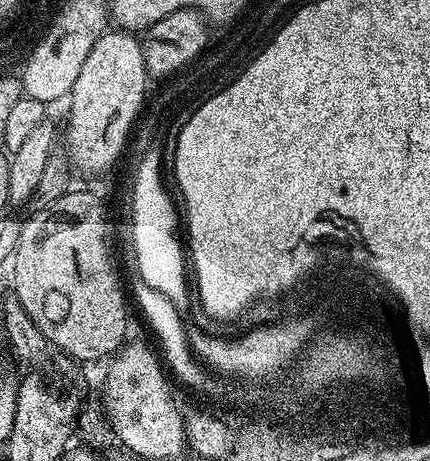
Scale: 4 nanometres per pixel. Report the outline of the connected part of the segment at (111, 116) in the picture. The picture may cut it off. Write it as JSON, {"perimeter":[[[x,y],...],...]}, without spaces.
{"perimeter":[[[119,28],[103,33],[93,48],[89,48],[89,56],[85,56],[81,72],[77,72],[77,80],[73,80],[69,95],[71,107],[67,110],[67,154],[79,170],[107,170],[118,158],[120,161],[136,119],[144,109],[143,93],[147,90],[149,75],[143,67],[143,48],[138,37],[135,39],[133,35],[125,33],[129,32]]]}

